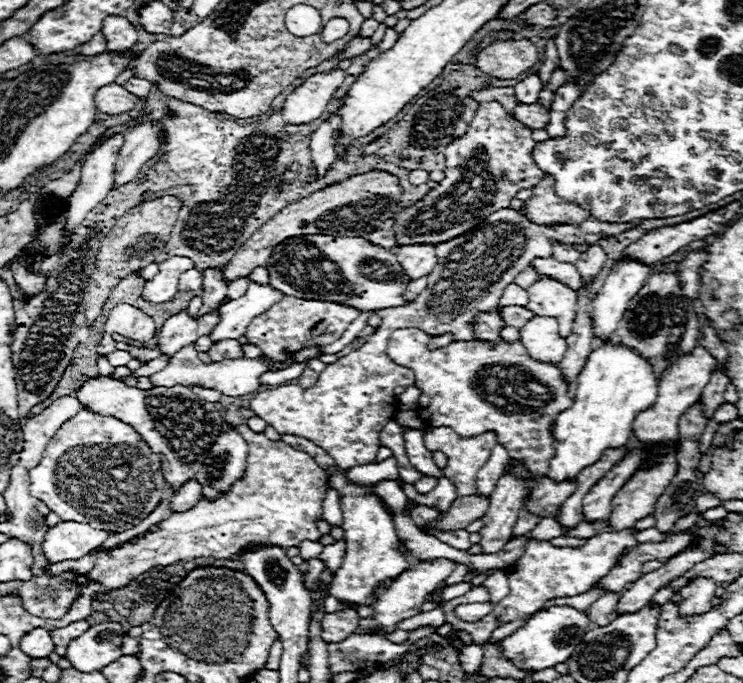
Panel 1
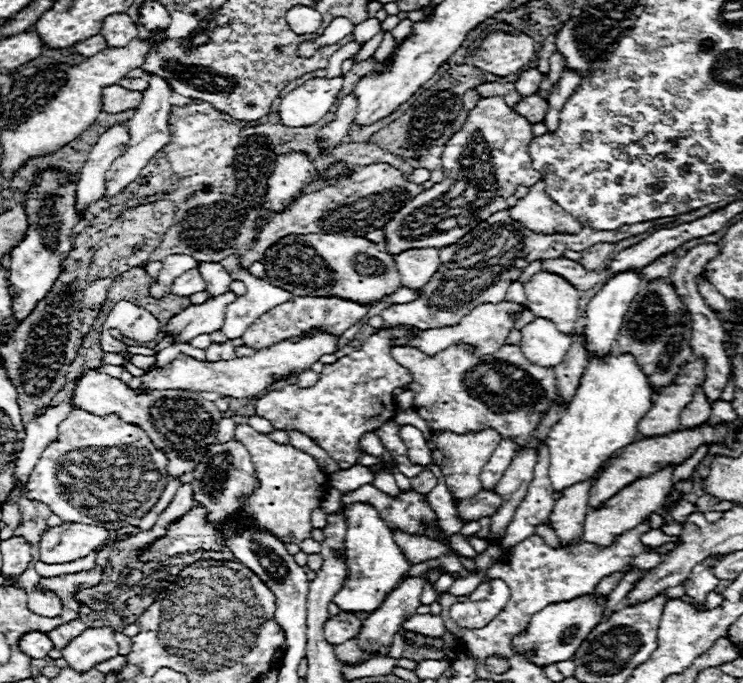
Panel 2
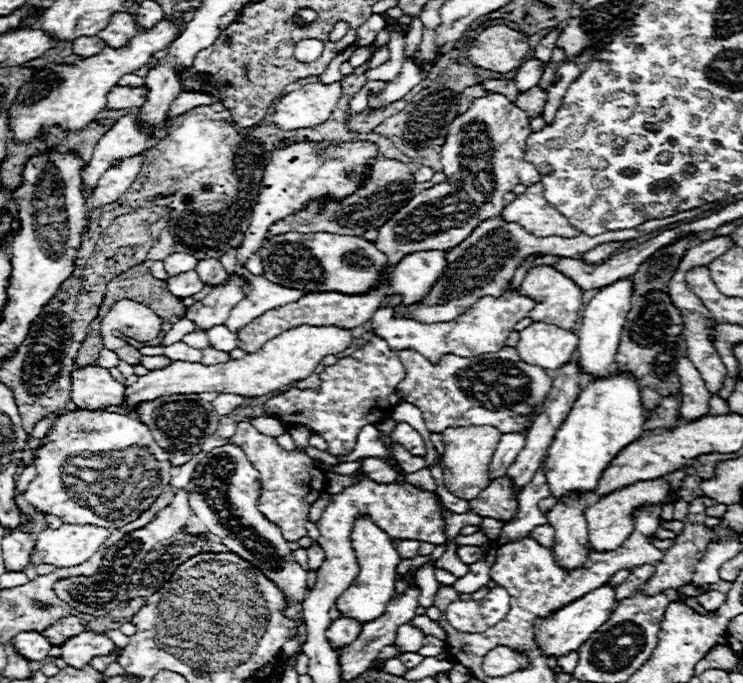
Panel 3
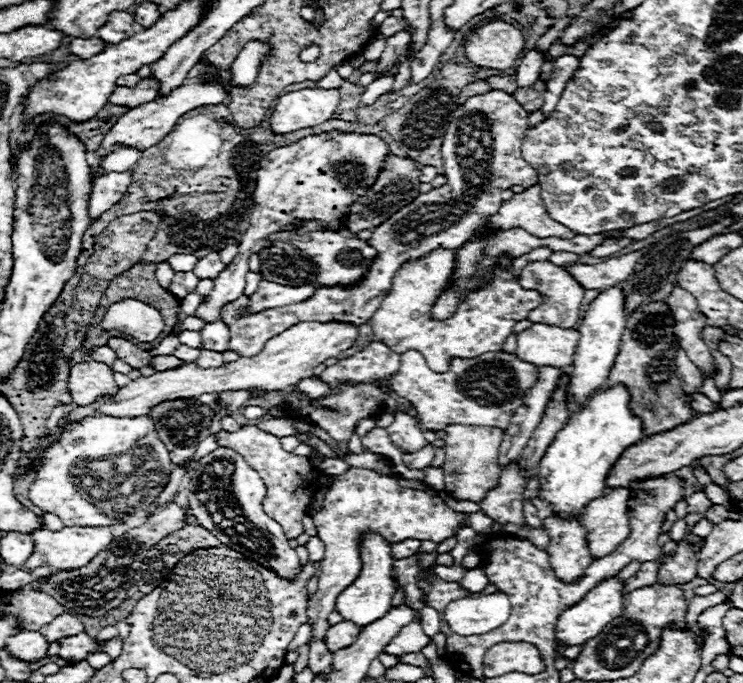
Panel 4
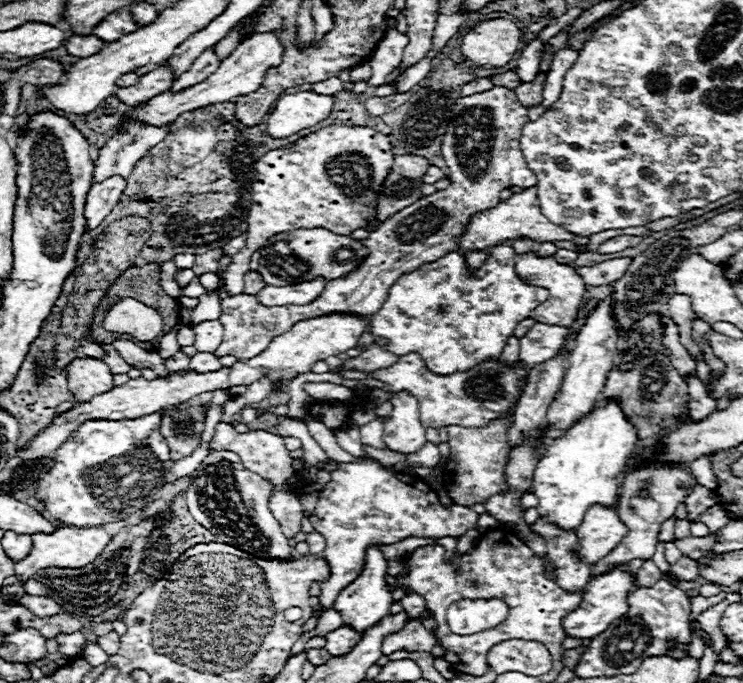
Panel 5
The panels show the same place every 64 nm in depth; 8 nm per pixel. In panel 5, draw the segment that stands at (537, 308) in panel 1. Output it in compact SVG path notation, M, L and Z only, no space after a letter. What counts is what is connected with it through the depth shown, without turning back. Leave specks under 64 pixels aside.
M532 250L526 254L518 256L516 262L516 270L518 276L526 282L526 284L534 284L534 286L544 286L550 290L550 300L546 300L542 306L538 306L538 310L534 310L534 314L530 314L530 318L534 318L536 322L544 322L544 324L558 324L558 326L570 326L576 318L578 306L582 304L582 296L586 292L586 286L582 282L582 278L578 276L578 272L570 266L570 264L560 264L554 260L554 256L546 256L540 258L536 256Z

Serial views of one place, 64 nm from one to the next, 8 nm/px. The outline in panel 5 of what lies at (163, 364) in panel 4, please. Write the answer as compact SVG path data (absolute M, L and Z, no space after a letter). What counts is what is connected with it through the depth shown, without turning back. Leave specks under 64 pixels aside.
M176 352L172 358L166 358L166 368L176 372L176 370L186 370L188 368L188 356L184 352Z

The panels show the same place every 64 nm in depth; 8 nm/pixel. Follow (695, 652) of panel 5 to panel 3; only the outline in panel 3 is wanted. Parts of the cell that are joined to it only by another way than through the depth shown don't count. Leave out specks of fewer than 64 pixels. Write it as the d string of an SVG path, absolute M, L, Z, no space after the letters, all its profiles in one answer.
M710 590L710 592L702 594L702 596L698 596L696 600L698 600L698 604L700 604L702 608L706 608L706 610L716 610L716 608L720 608L720 606L724 604L726 594L716 592L716 590Z

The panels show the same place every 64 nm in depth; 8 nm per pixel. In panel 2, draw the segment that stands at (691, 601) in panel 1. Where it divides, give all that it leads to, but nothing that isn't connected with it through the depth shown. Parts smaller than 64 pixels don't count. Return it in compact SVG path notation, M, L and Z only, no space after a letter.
M710 556L710 558L706 558L702 564L698 564L698 566L692 570L690 578L684 582L686 594L692 596L694 600L698 600L700 604L704 602L704 596L706 596L710 590L714 590L716 584L720 582L720 580L714 576L714 572L712 572L712 566L714 566L720 558L722 558L722 556Z

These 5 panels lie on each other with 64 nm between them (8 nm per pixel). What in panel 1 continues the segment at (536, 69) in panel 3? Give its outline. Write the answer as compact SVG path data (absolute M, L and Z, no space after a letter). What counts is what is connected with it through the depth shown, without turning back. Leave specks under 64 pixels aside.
M530 74L514 86L518 102L524 102L524 104L534 104L538 100L540 90L542 90L542 80L538 78L538 74Z

